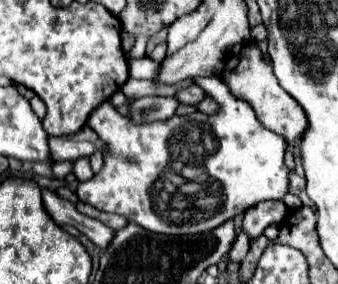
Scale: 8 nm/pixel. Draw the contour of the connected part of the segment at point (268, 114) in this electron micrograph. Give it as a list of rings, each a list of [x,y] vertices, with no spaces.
[[[249,42],[245,46],[241,46],[239,54],[233,56],[225,70],[223,70],[223,80],[225,84],[229,86],[229,90],[239,96],[241,100],[247,100],[253,108],[255,108],[255,114],[259,116],[261,124],[271,128],[273,132],[277,132],[279,136],[285,138],[287,142],[287,150],[285,150],[285,160],[287,160],[287,166],[293,170],[293,154],[295,154],[295,144],[303,138],[309,122],[307,122],[307,114],[303,112],[303,108],[297,104],[295,98],[291,98],[277,82],[275,74],[271,72],[271,64],[263,60],[263,54],[261,50]]]

